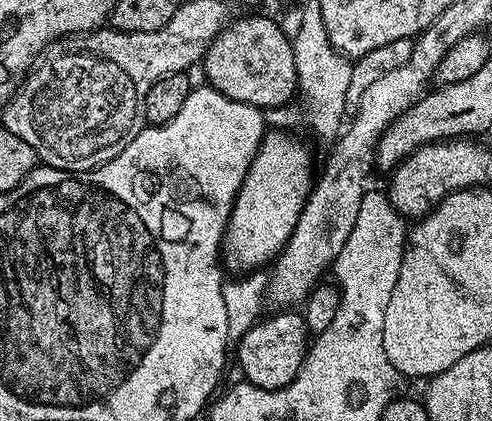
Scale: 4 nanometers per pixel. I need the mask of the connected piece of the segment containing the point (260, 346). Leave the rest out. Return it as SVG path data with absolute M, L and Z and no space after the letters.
M281 310L278 316L266 315L258 319L256 324L244 329L240 333L241 341L237 344L237 364L248 383L259 386L263 390L279 390L287 386L297 377L301 369L301 363L305 361L306 351L311 343L311 333L305 325L305 317L297 310Z

